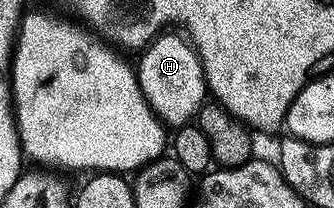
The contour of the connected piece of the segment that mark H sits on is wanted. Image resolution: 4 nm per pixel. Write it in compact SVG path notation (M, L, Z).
M166 31L152 39L136 65L138 87L154 115L172 129L187 126L205 104L208 88L202 62L190 41L174 31Z

